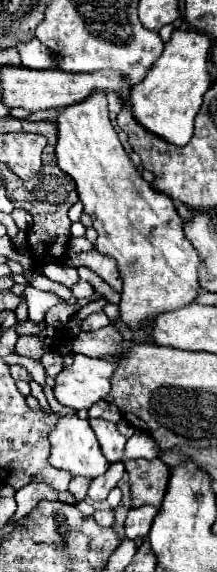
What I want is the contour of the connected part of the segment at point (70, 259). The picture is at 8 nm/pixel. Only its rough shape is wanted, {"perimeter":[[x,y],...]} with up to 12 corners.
{"perimeter":[[66,252],[66,266],[94,270],[116,292],[122,278],[110,256],[88,252]]}

